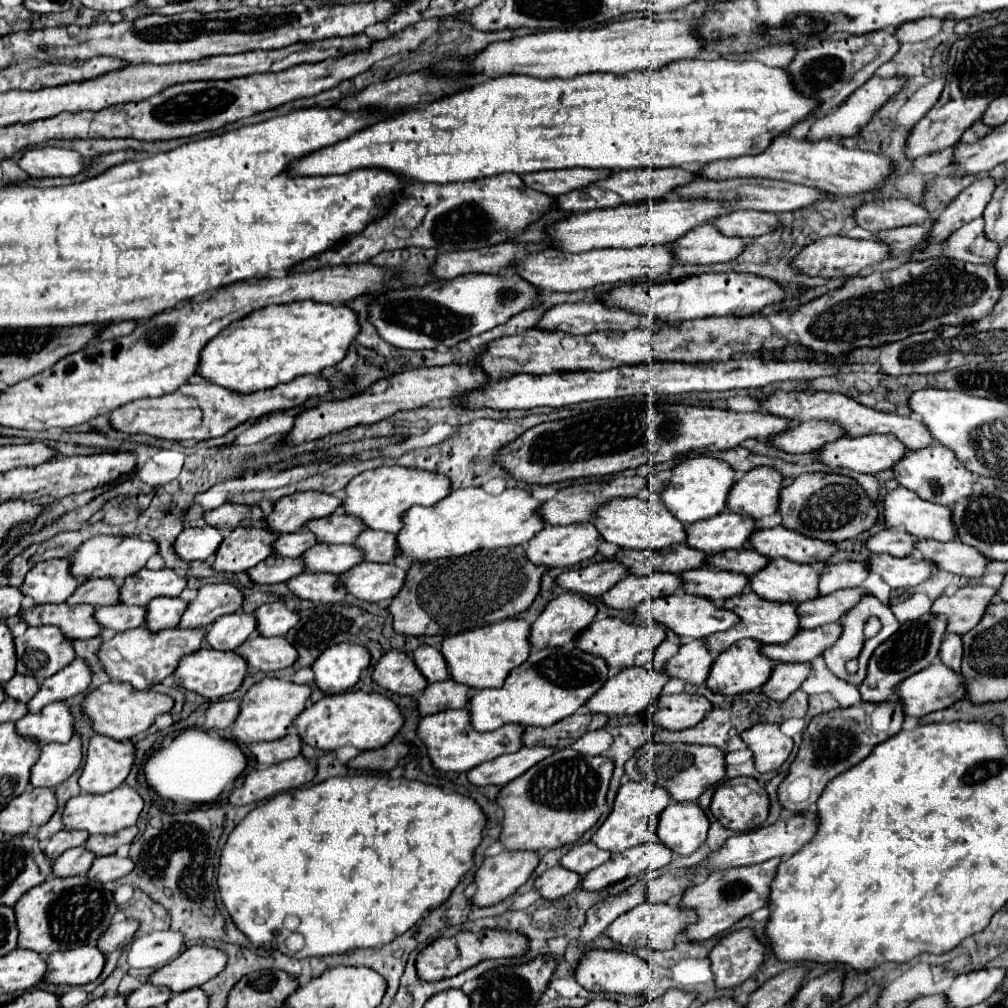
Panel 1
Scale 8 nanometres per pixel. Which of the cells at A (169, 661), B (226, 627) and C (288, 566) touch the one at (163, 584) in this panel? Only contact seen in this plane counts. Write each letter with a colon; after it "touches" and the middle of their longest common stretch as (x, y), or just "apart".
A: apart
B: apart
C: apart

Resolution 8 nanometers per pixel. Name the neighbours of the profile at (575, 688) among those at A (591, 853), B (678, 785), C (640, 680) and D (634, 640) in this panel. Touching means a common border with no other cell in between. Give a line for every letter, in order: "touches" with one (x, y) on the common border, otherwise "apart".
A: apart
B: apart
C: touches (595, 693)
D: touches (591, 654)

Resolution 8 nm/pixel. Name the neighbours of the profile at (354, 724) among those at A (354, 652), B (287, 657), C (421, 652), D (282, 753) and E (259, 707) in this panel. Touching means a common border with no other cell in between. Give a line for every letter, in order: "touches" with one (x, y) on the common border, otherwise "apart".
A: touches (338, 693)
B: apart
C: apart
D: touches (299, 737)
E: touches (298, 715)

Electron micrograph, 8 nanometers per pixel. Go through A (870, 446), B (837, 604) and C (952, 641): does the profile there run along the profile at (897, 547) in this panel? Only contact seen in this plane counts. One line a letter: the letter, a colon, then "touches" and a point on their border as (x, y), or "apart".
A: apart
B: apart
C: apart

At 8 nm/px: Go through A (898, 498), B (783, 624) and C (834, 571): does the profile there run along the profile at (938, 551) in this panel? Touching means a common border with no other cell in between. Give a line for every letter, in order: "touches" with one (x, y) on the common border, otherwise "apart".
A: touches (945, 541)
B: apart
C: apart

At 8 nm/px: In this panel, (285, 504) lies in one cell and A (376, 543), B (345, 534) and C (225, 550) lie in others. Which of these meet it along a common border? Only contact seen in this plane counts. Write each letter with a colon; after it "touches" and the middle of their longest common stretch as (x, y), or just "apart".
A: apart
B: touches (320, 517)
C: touches (269, 528)

